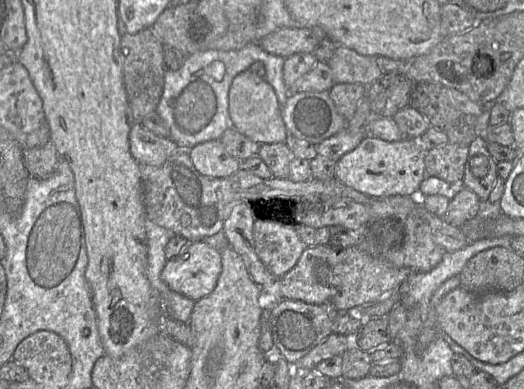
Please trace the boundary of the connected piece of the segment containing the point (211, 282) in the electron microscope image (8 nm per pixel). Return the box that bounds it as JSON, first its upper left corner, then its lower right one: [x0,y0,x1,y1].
[161,241,221,301]

